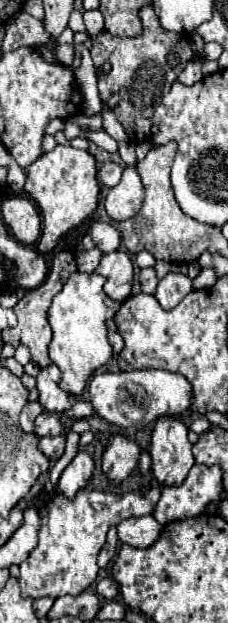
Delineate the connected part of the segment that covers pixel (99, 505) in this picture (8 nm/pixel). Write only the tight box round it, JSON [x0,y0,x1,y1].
[19,482,163,598]

